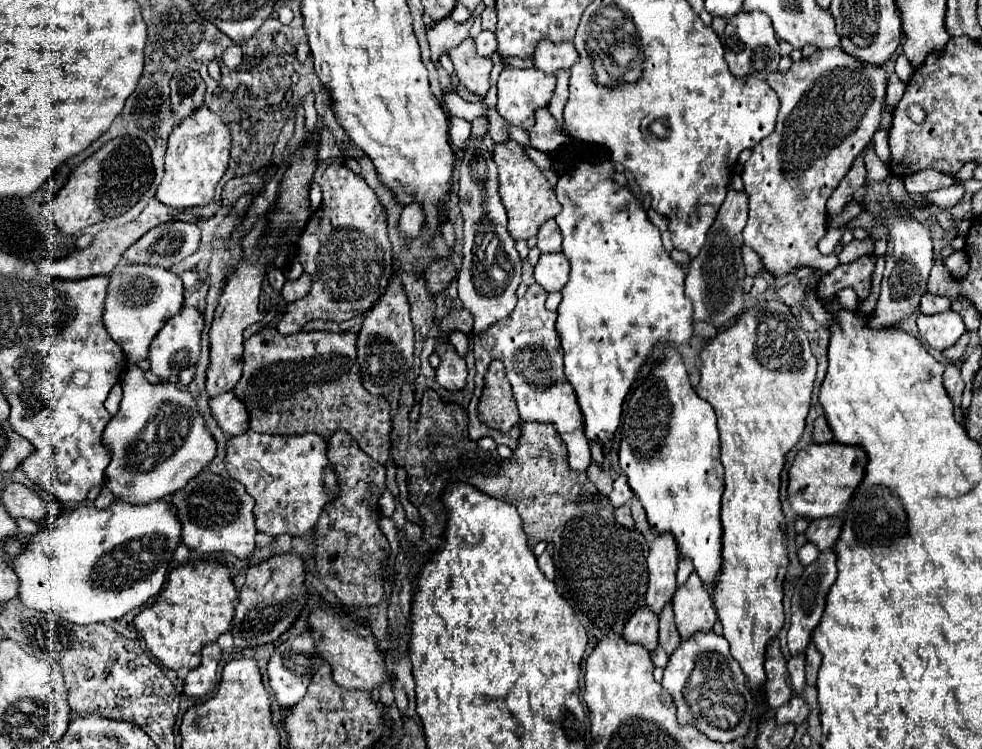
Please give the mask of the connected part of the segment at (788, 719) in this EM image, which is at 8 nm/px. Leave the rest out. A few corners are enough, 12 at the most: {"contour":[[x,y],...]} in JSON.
{"contour":[[792,697],[776,711],[778,723],[806,723],[808,703]]}

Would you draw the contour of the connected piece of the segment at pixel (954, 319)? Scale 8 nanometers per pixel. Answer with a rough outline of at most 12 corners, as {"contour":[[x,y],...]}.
{"contour":[[956,311],[920,315],[924,341],[938,351],[966,331]]}

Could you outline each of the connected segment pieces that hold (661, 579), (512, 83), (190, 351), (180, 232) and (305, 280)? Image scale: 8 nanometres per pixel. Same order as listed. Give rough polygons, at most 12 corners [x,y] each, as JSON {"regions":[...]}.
{"regions":[[[656,535],[646,605],[658,615],[676,591],[676,539]],[[506,67],[496,109],[530,131],[548,105],[556,75]],[[182,307],[148,359],[168,379],[200,359],[204,313]],[[164,223],[122,255],[170,269],[200,243],[192,223]],[[308,273],[296,281],[286,281],[282,289],[284,303],[306,297],[312,287]]]}

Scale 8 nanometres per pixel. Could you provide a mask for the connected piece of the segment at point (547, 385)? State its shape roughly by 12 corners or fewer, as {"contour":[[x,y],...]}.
{"contour":[[530,285],[474,337],[474,441],[518,439],[478,419],[480,377],[500,359],[520,421],[552,423],[574,471],[592,463],[548,293]]}

